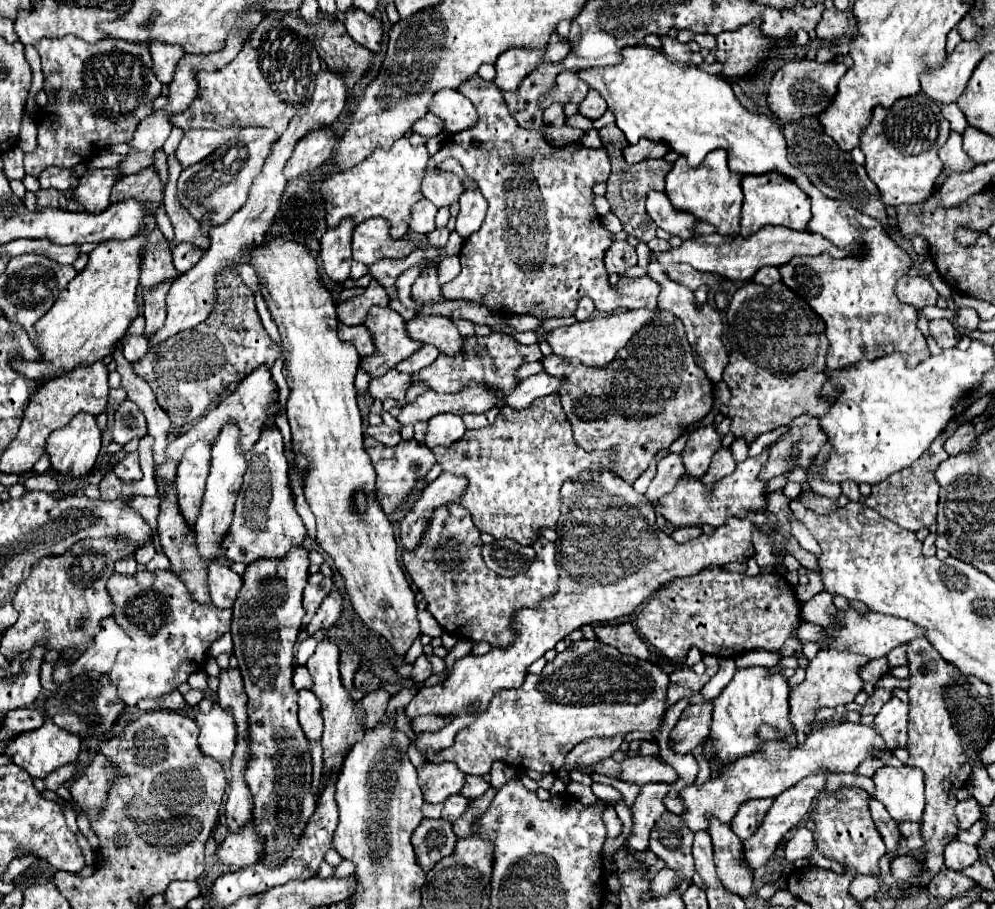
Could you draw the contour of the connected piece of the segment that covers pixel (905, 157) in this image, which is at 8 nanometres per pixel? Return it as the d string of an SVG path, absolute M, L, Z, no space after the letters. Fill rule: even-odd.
M922 91L912 97L898 99L892 107L874 109L872 121L860 137L860 149L866 155L864 167L888 207L922 203L932 195L936 177L940 175L938 149L946 143L948 135L950 123L940 113L940 103Z

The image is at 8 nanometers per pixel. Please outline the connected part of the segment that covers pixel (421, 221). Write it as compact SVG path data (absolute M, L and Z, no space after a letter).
M422 199L420 203L416 203L416 207L412 207L412 219L410 219L410 229L416 233L430 233L436 229L436 211L438 207L426 199Z

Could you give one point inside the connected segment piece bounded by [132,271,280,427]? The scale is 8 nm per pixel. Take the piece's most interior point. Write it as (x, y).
(188, 372)

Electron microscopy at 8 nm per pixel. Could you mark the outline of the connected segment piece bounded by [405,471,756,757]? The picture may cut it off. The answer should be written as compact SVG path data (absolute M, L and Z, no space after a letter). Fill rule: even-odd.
M608 471L600 477L584 475L580 483L566 483L560 493L564 499L560 527L556 529L558 537L562 537L556 541L560 591L540 607L516 613L514 627L518 629L518 637L510 647L492 649L482 657L466 655L454 663L450 679L418 691L405 708L407 717L412 720L418 715L436 715L448 721L434 733L426 731L416 735L414 743L424 757L430 749L436 753L452 747L454 735L480 717L496 691L518 689L524 681L526 669L548 649L554 649L554 645L574 629L630 615L644 599L674 577L688 577L704 567L726 565L754 555L750 537L756 527L738 517L730 517L726 525L716 527L710 535L702 533L698 539L678 545L656 527L656 515L644 511L644 507L636 503L642 495L638 495L630 483ZM594 479L596 485L590 483ZM578 511L586 515L578 515Z

